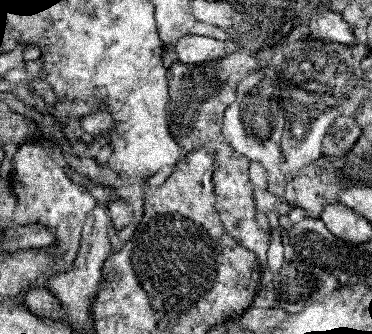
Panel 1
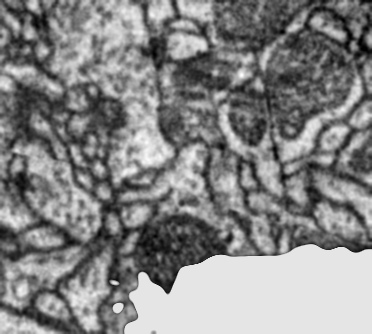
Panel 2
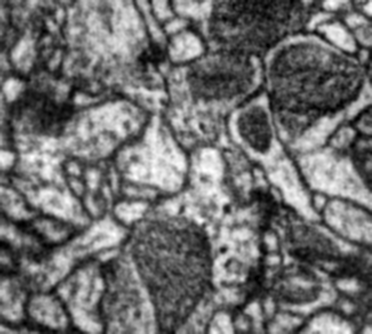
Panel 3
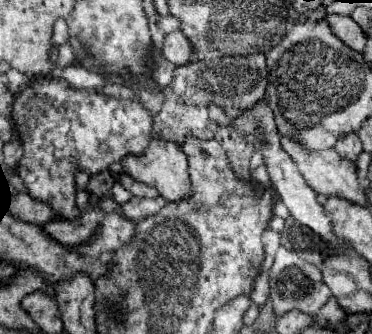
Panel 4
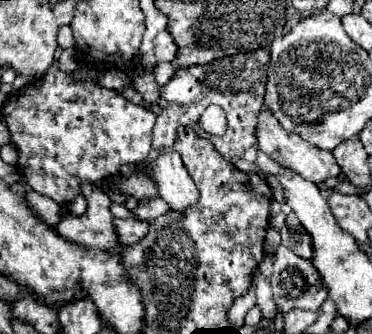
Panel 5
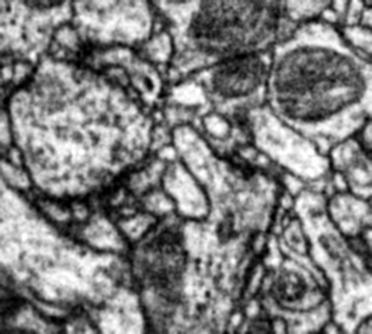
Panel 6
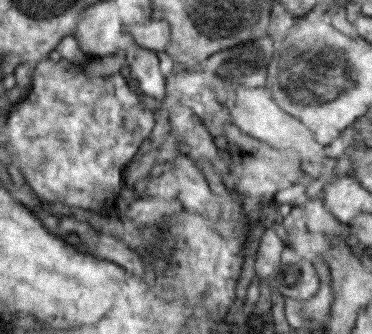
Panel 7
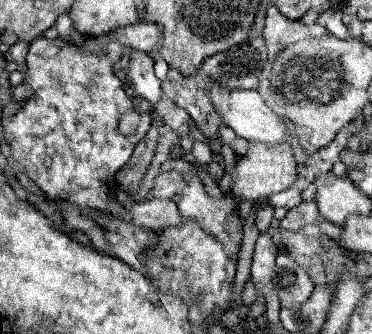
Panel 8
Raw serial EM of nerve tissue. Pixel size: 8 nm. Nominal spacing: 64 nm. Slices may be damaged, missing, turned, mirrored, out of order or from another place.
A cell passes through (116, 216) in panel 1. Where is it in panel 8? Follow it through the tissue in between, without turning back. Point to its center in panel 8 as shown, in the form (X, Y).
(169, 185)

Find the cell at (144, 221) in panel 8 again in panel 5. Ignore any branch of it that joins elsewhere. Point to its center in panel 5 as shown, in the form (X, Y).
(130, 231)

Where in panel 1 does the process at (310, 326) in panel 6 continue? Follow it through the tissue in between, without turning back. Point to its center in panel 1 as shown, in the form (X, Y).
(261, 322)

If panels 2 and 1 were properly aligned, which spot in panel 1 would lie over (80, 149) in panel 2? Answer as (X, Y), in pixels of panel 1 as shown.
(89, 152)

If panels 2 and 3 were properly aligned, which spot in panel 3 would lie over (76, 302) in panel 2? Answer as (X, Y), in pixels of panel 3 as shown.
(72, 300)

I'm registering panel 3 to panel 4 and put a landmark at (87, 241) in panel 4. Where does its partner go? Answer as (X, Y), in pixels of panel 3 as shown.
(87, 239)

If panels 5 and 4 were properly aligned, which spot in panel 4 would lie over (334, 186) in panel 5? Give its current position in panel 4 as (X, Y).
(333, 188)

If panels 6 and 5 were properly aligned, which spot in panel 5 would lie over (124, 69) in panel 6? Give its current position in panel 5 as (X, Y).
(121, 70)

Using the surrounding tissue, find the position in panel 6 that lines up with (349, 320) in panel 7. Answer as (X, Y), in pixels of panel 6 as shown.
(349, 332)

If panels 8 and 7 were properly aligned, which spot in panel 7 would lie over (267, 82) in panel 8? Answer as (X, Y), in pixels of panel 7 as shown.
(272, 79)

